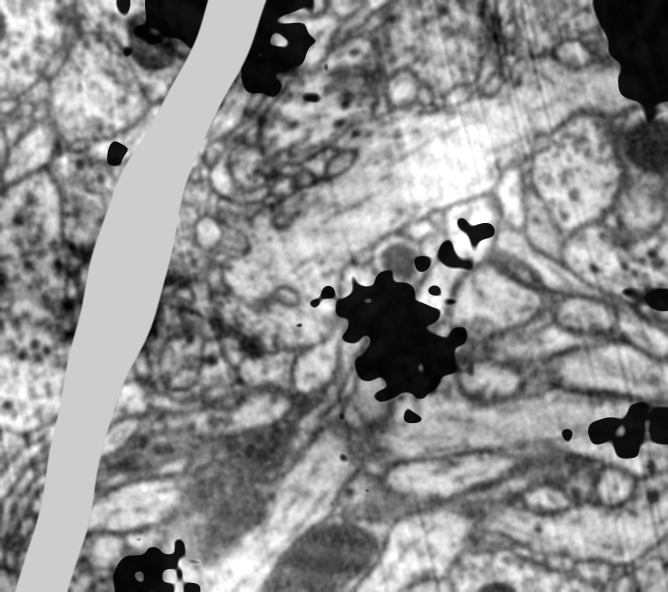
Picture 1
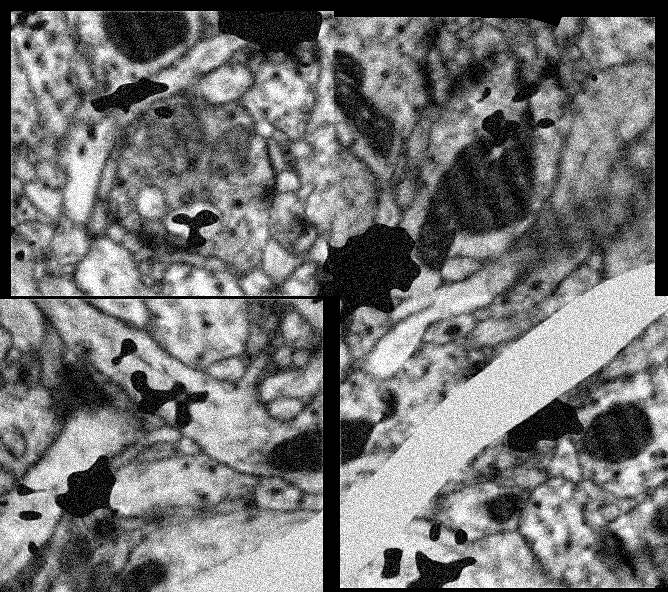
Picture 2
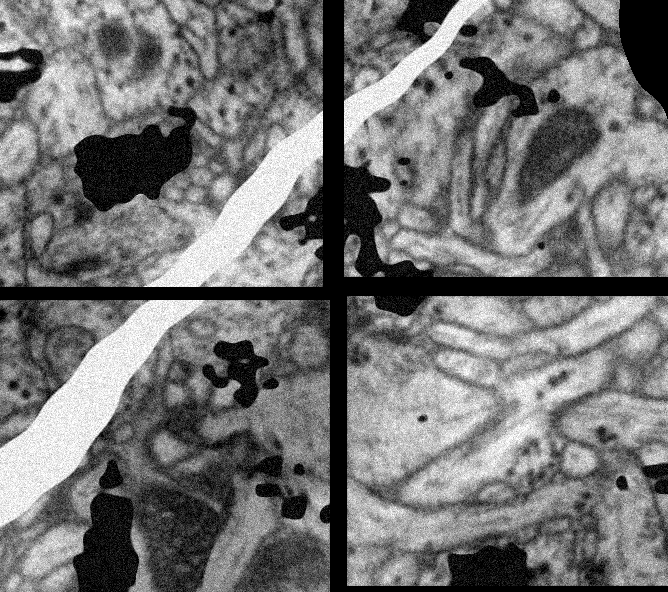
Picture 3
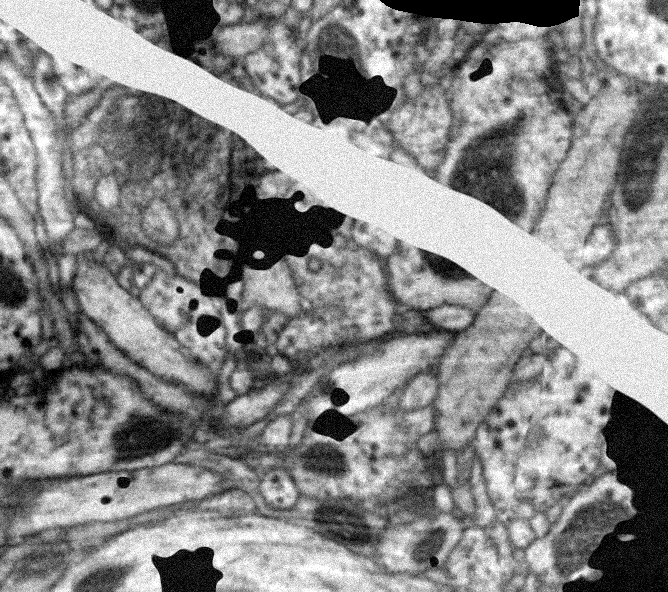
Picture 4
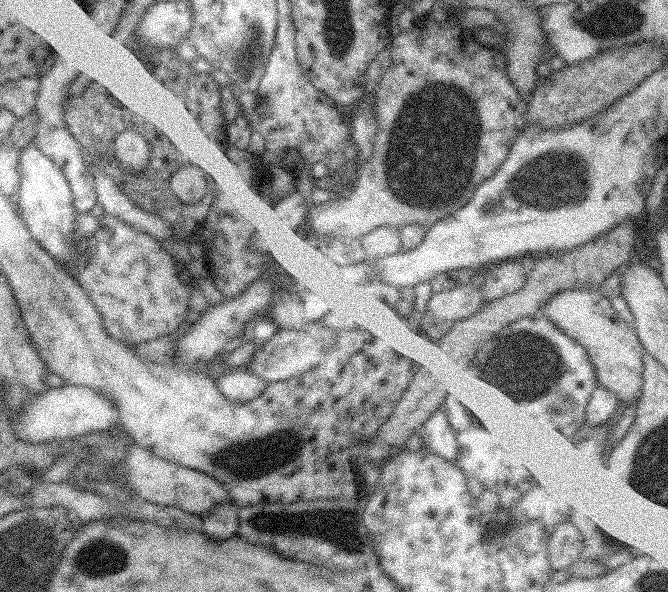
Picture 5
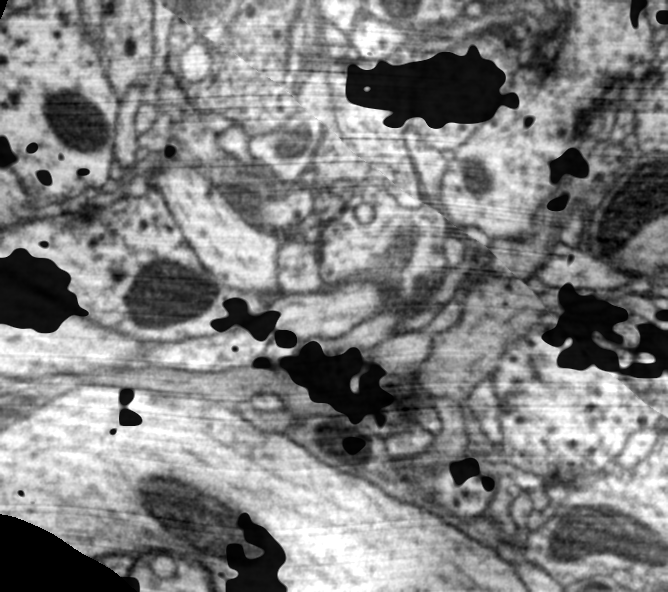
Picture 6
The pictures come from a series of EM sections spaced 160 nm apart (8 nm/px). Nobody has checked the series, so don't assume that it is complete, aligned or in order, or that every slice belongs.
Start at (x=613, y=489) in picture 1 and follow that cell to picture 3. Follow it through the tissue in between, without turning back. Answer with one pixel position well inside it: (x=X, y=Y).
(x=579, y=461)

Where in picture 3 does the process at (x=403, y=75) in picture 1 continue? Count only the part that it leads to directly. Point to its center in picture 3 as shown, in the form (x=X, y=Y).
(x=289, y=0)

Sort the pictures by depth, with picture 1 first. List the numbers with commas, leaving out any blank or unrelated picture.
1, 3, 5, 2, 4, 6

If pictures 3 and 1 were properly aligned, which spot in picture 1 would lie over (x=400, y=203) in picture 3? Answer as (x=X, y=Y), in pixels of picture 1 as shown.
(x=429, y=196)

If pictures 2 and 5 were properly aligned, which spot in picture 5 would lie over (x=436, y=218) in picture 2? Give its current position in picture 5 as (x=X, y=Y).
(x=399, y=148)

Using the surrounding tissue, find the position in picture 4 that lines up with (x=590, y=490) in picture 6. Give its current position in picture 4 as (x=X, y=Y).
(x=585, y=486)

